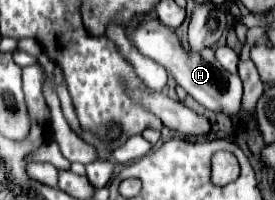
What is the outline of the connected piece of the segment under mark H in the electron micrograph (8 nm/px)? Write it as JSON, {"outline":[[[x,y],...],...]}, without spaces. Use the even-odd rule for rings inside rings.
{"outline":[[[143,18],[143,24],[139,24],[137,28],[131,28],[131,38],[137,46],[137,50],[159,62],[161,66],[165,66],[167,72],[173,74],[175,82],[189,94],[193,96],[201,106],[205,106],[211,112],[223,112],[227,116],[237,116],[239,108],[241,108],[241,96],[243,96],[243,86],[241,86],[241,78],[237,74],[229,74],[227,70],[223,70],[223,66],[215,60],[215,50],[203,50],[193,54],[191,50],[185,50],[179,42],[179,38],[175,36],[173,30],[165,28],[165,24],[161,24],[155,18]]]}

